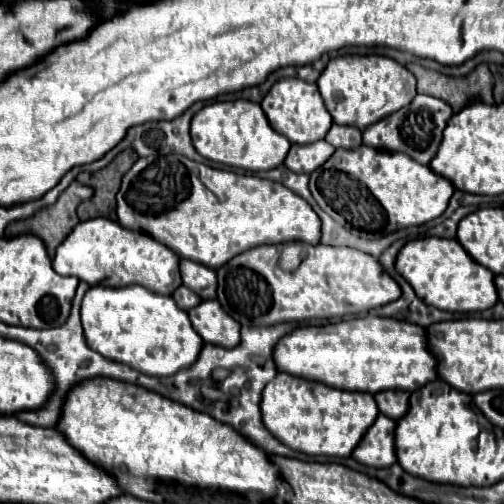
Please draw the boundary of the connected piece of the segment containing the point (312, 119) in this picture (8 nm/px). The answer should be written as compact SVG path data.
M300 78L278 80L260 104L262 104L262 110L264 110L270 126L276 132L280 132L282 136L286 136L292 144L312 144L316 140L322 140L332 126L332 116L324 106L318 86L304 82Z

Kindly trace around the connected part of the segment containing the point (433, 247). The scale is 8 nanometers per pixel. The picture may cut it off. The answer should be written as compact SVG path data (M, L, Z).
M418 238L408 242L396 258L396 270L410 282L414 292L430 306L448 312L478 312L492 308L498 302L494 274L474 262L470 254L448 238Z

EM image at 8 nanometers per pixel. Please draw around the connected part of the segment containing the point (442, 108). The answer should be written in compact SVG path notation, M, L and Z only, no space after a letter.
M418 94L406 108L386 116L384 120L366 128L362 132L364 144L378 148L378 150L404 152L410 158L418 160L420 164L428 164L438 152L438 146L442 142L442 132L450 120L450 116L452 116L452 108L444 100L434 98L434 96L426 96L426 94Z

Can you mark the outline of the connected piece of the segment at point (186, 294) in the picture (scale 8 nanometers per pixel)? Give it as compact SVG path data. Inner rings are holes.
M180 286L180 288L172 294L172 298L176 300L176 304L178 304L182 310L190 310L190 308L194 308L194 306L198 306L198 304L202 302L202 298L200 298L196 292L192 292L190 288L186 288L186 286Z

